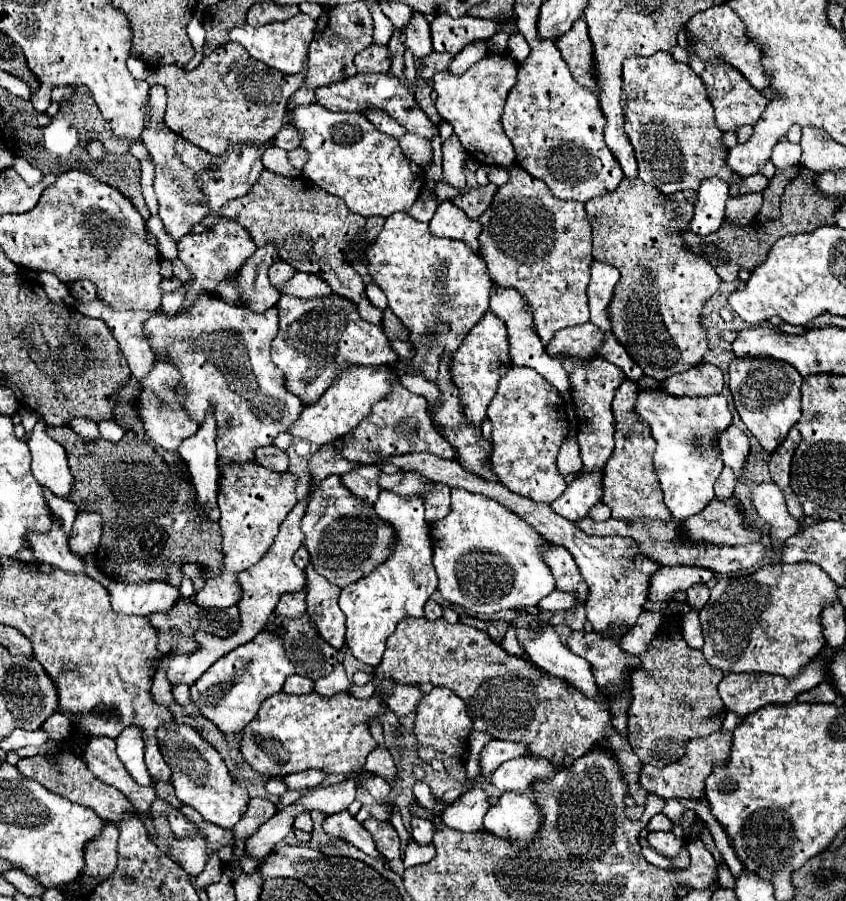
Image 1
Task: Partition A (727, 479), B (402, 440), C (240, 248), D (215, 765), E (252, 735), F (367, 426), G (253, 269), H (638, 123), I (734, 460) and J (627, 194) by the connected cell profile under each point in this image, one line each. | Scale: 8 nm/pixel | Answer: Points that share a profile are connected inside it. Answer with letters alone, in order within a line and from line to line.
A
B F
C
D
E
G
H
I
J

